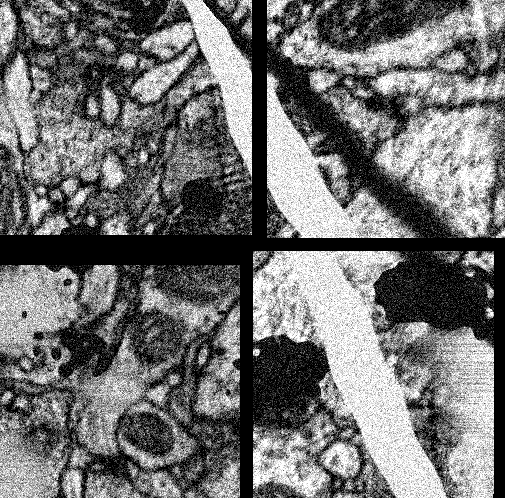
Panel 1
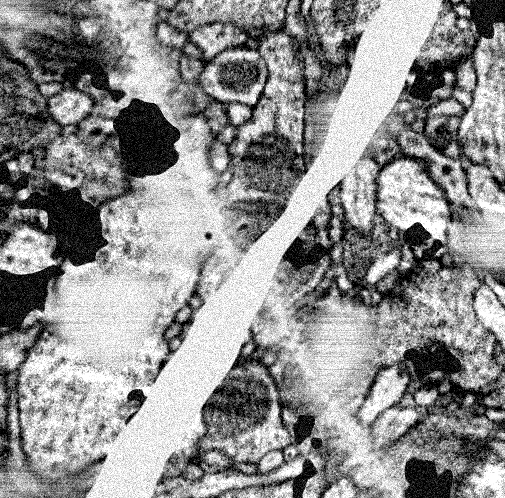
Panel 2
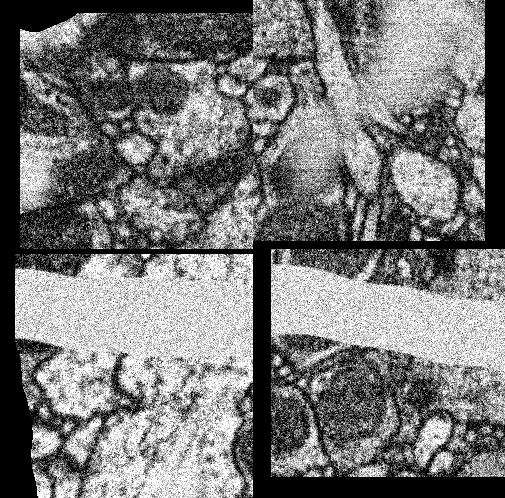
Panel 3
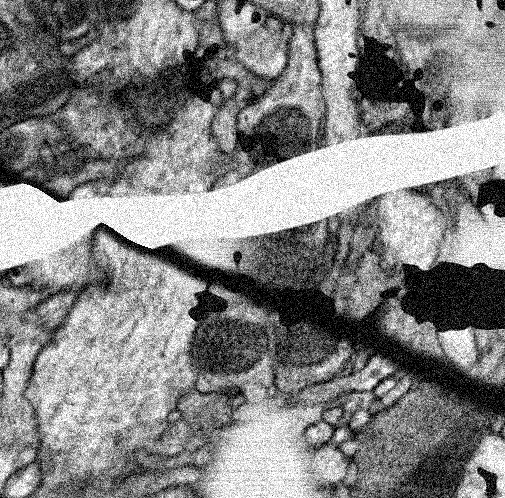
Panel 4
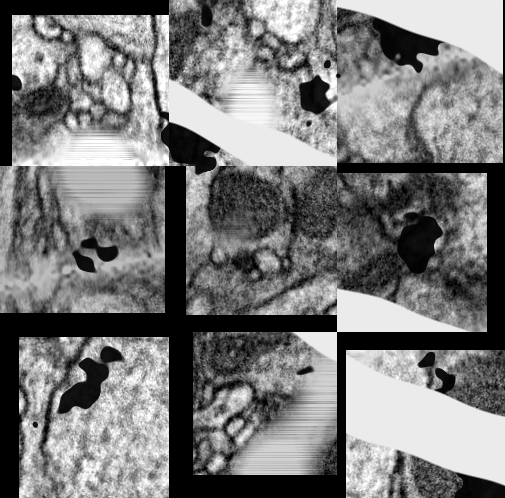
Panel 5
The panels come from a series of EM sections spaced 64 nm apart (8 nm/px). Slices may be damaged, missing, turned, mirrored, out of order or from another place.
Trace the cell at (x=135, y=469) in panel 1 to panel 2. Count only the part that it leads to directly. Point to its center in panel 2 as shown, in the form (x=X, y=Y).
(x=215, y=38)

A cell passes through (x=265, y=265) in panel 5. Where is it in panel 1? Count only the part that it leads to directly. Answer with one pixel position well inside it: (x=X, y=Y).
(x=318, y=79)

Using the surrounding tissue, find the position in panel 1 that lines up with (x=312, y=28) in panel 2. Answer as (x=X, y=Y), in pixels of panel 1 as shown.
(x=67, y=443)

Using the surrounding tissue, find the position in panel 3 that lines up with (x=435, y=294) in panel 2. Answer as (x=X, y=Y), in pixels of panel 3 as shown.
(x=479, y=261)

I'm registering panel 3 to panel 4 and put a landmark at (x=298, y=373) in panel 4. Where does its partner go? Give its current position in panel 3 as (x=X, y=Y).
(x=350, y=448)

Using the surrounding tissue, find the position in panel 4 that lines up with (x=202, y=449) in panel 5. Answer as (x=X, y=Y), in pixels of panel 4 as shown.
(x=347, y=408)

